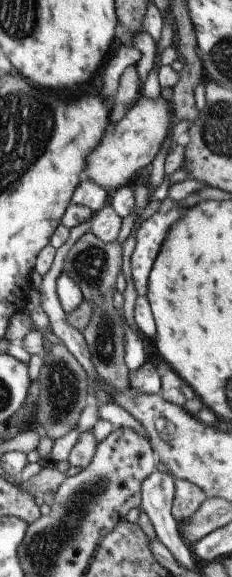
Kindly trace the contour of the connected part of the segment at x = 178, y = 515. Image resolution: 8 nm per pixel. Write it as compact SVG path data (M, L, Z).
M173 479L173 481L175 490L170 513L172 513L172 519L176 523L184 523L186 517L190 517L200 507L205 495L196 485L192 485L188 481L182 481L181 479Z

